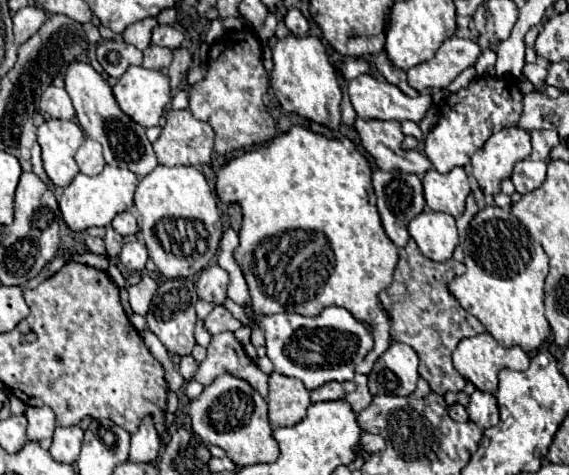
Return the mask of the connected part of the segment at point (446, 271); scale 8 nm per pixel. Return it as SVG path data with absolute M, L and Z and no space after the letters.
M411 239L405 247L399 249L399 263L397 263L397 267L395 267L393 283L379 293L379 299L381 299L385 311L389 313L389 319L391 319L391 339L393 339L393 341L399 341L399 343L407 343L407 345L411 345L411 347L417 351L417 355L419 355L419 375L429 383L431 391L435 391L435 393L439 393L439 395L445 395L447 391L459 393L459 391L465 387L465 379L457 373L457 369L455 369L453 363L451 363L451 353L453 353L453 349L457 347L457 343L459 343L461 339L465 339L465 337L475 337L475 335L485 333L483 323L481 323L477 317L473 317L471 313L467 313L467 311L455 301L455 297L449 293L449 287L447 287L447 283L449 283L455 275L462 275L465 270L466 267L463 263L453 259L441 261L441 263L427 259L427 257L419 251L417 243Z

